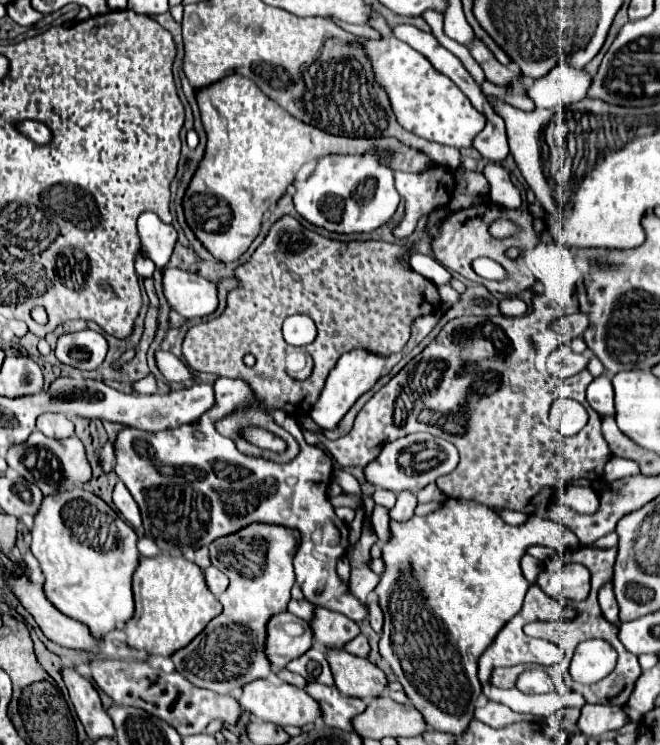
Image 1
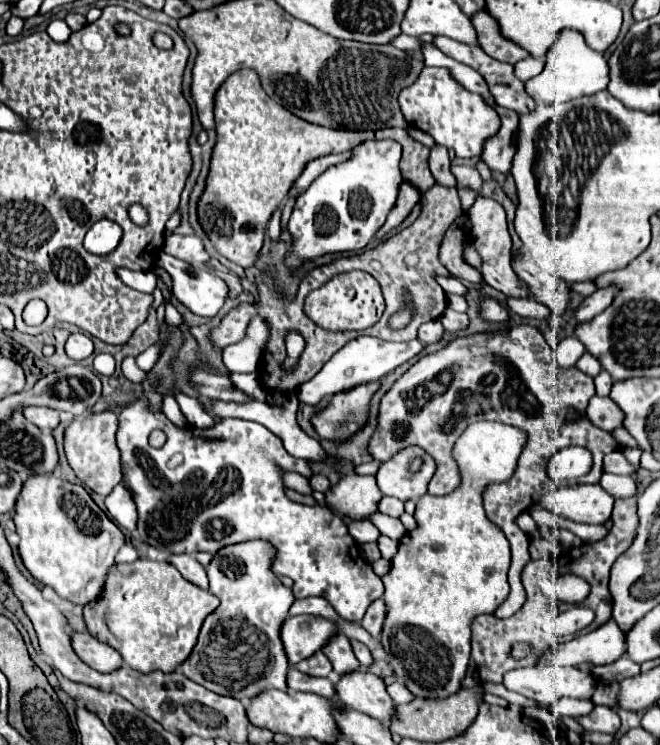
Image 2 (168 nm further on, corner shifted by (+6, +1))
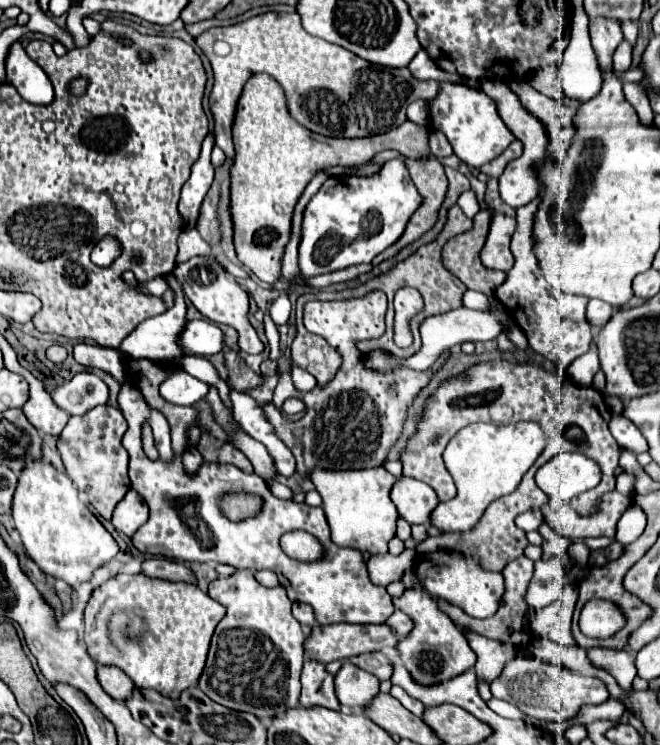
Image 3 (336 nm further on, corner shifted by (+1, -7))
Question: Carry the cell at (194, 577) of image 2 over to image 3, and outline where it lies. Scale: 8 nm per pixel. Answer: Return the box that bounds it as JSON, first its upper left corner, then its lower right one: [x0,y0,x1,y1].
[140,558,196,582]

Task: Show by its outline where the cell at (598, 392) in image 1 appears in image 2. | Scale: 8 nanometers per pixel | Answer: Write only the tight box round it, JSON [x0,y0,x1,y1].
[585,396,623,430]

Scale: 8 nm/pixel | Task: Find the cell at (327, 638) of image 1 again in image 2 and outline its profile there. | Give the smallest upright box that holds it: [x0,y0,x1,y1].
[321,632,359,674]

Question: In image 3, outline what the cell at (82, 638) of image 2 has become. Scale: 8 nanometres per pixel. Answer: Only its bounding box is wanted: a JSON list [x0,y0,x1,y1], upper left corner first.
[98,666,134,702]

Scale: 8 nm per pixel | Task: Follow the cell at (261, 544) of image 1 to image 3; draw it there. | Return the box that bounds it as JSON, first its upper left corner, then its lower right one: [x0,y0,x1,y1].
[198,570,306,722]

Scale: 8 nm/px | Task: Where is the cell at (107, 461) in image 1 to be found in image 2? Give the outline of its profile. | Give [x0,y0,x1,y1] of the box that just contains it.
[65,410,121,496]

